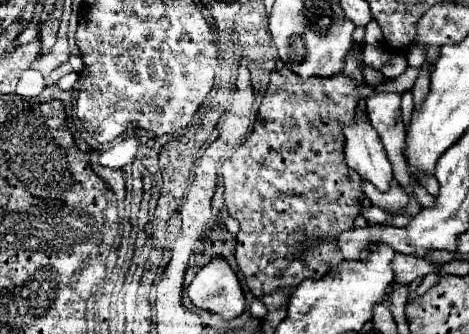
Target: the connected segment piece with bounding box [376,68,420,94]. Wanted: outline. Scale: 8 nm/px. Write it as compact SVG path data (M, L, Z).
M406 68L406 72L400 74L398 78L386 80L386 82L378 84L376 90L378 90L378 92L398 92L398 94L402 94L402 92L406 92L406 90L412 90L418 72L420 72L418 68Z

